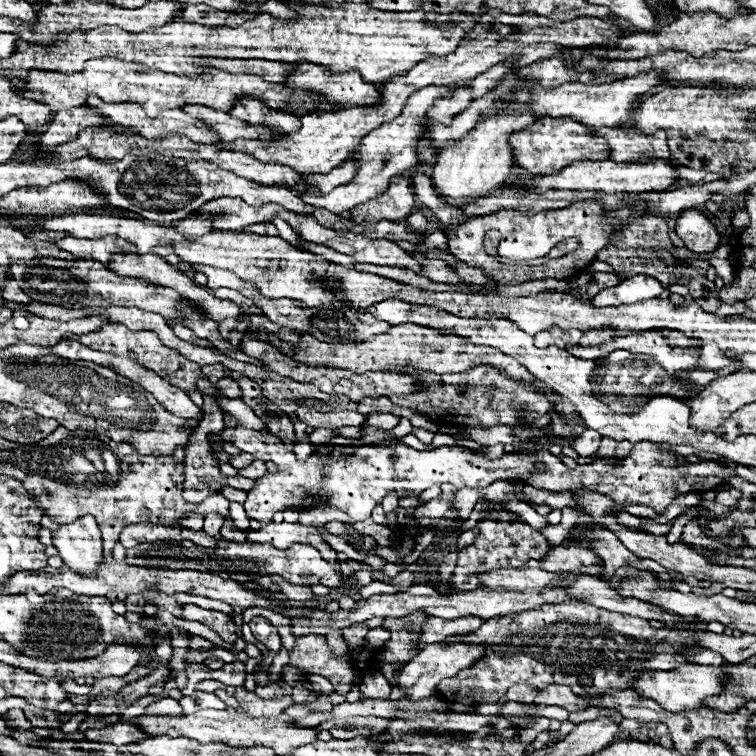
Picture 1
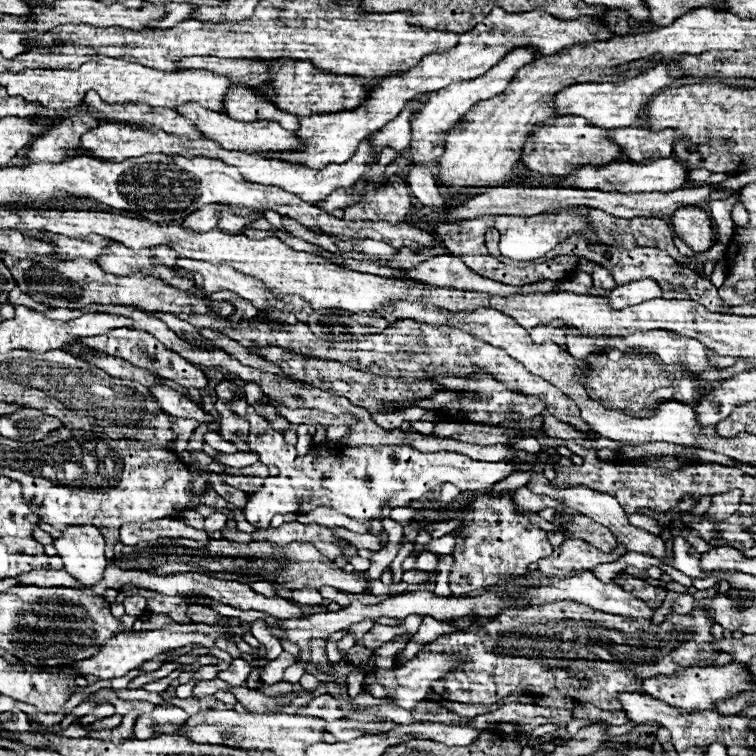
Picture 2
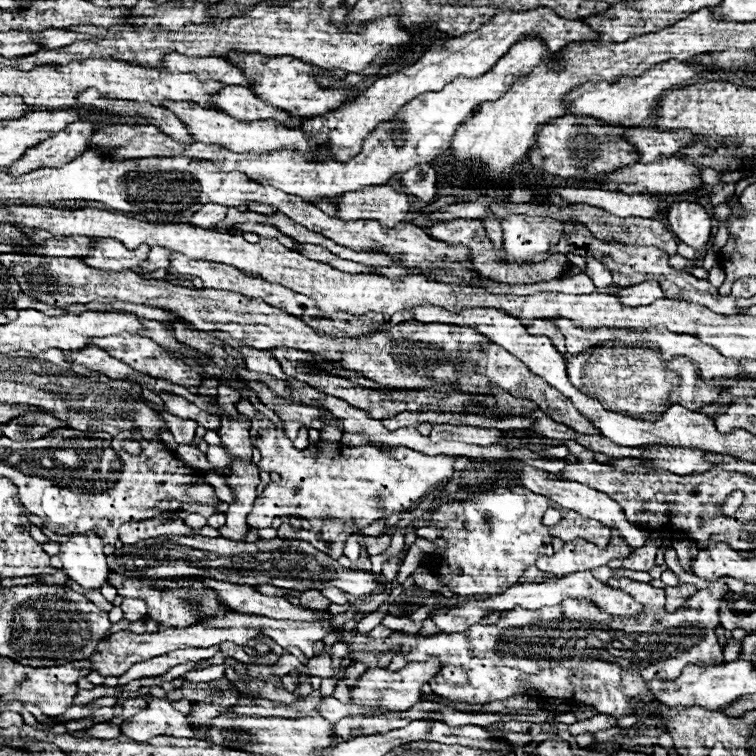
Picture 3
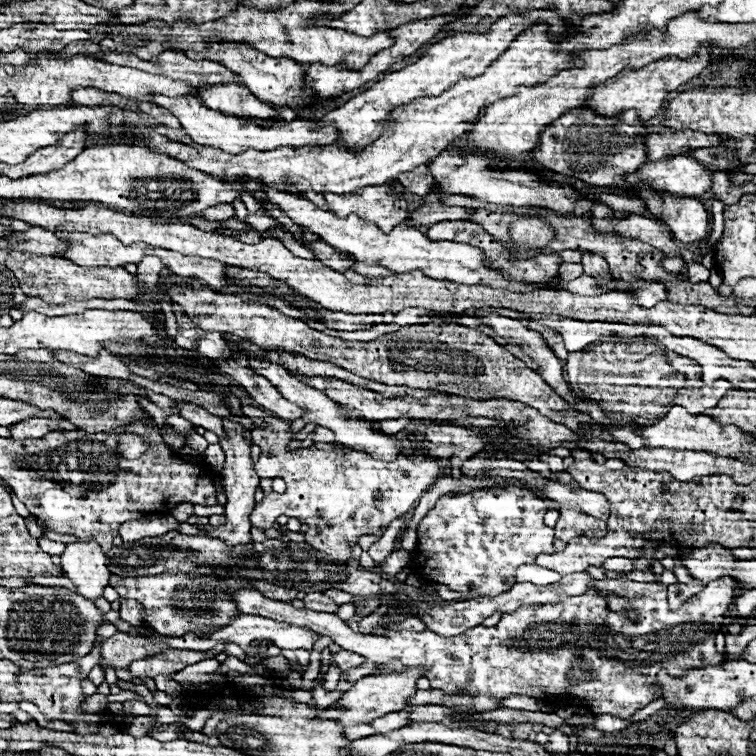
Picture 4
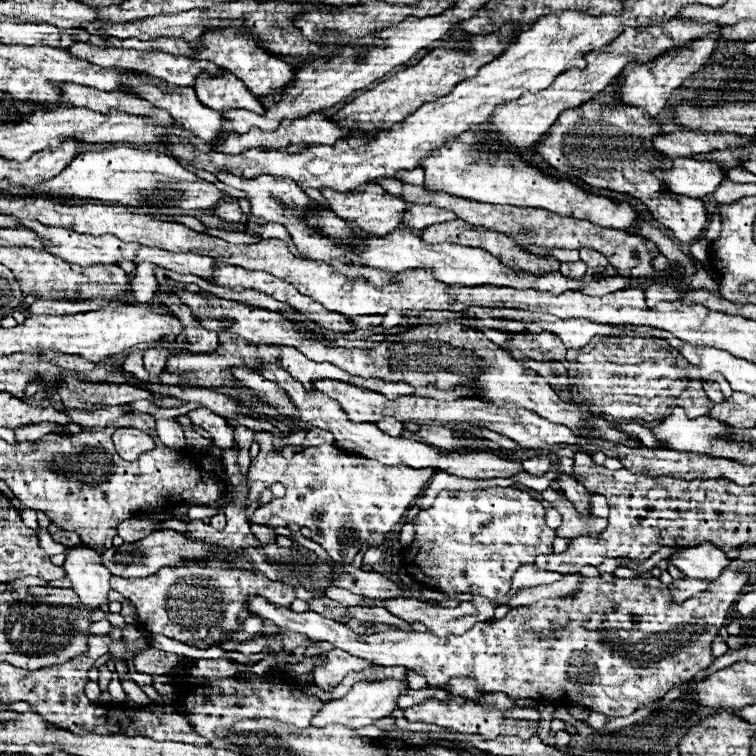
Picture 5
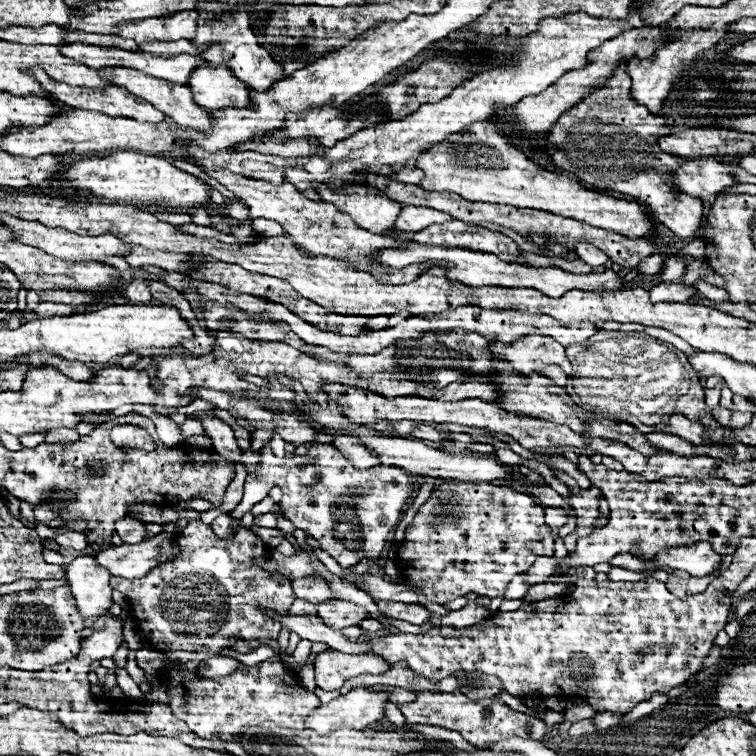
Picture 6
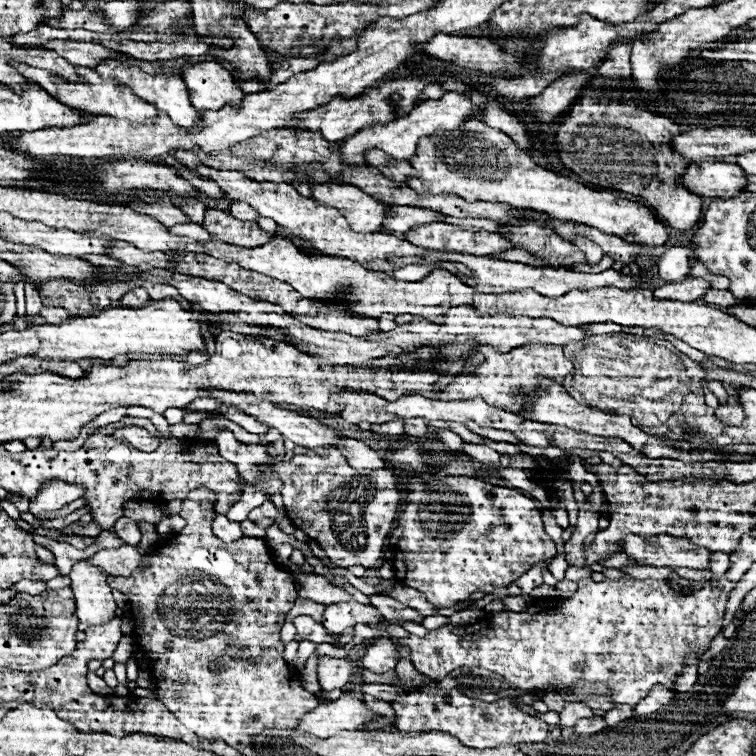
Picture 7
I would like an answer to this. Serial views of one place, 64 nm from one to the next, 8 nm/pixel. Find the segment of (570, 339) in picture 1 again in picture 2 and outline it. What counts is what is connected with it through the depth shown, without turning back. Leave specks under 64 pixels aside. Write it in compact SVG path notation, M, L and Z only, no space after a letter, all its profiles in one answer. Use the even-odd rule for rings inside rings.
M548 324L538 325L536 328L531 329L529 334L536 344L540 344L547 339L554 342L557 338L563 339L564 337L564 341L566 338L564 328L552 327Z

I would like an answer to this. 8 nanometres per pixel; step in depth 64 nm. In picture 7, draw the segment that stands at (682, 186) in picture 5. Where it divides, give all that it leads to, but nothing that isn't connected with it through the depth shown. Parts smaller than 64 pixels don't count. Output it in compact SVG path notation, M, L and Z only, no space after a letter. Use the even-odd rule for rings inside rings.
M700 162L690 164L684 174L684 186L702 198L736 198L748 186L748 174L738 164Z

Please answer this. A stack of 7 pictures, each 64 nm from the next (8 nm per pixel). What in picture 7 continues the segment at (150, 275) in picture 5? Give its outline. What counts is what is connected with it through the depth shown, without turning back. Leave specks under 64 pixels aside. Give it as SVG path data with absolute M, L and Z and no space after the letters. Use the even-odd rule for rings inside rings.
M136 288L136 290L128 292L126 296L122 296L120 302L122 302L124 308L140 308L140 306L144 306L148 300L150 300L148 292L146 292L144 288Z

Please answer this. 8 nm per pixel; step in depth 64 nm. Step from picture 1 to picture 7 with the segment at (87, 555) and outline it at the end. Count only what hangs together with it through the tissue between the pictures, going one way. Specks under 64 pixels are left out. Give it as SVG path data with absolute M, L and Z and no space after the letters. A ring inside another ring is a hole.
M86 560L76 562L72 566L70 580L80 622L86 622L88 626L100 626L108 624L116 616L112 588L108 588L106 572L102 568L96 568Z

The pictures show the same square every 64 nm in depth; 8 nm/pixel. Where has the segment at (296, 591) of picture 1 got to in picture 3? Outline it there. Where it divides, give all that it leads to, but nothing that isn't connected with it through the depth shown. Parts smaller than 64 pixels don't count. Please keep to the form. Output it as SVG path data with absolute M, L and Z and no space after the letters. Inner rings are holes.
M304 592L300 596L300 602L304 608L310 608L310 610L328 610L332 604L326 596L322 596L322 592Z

